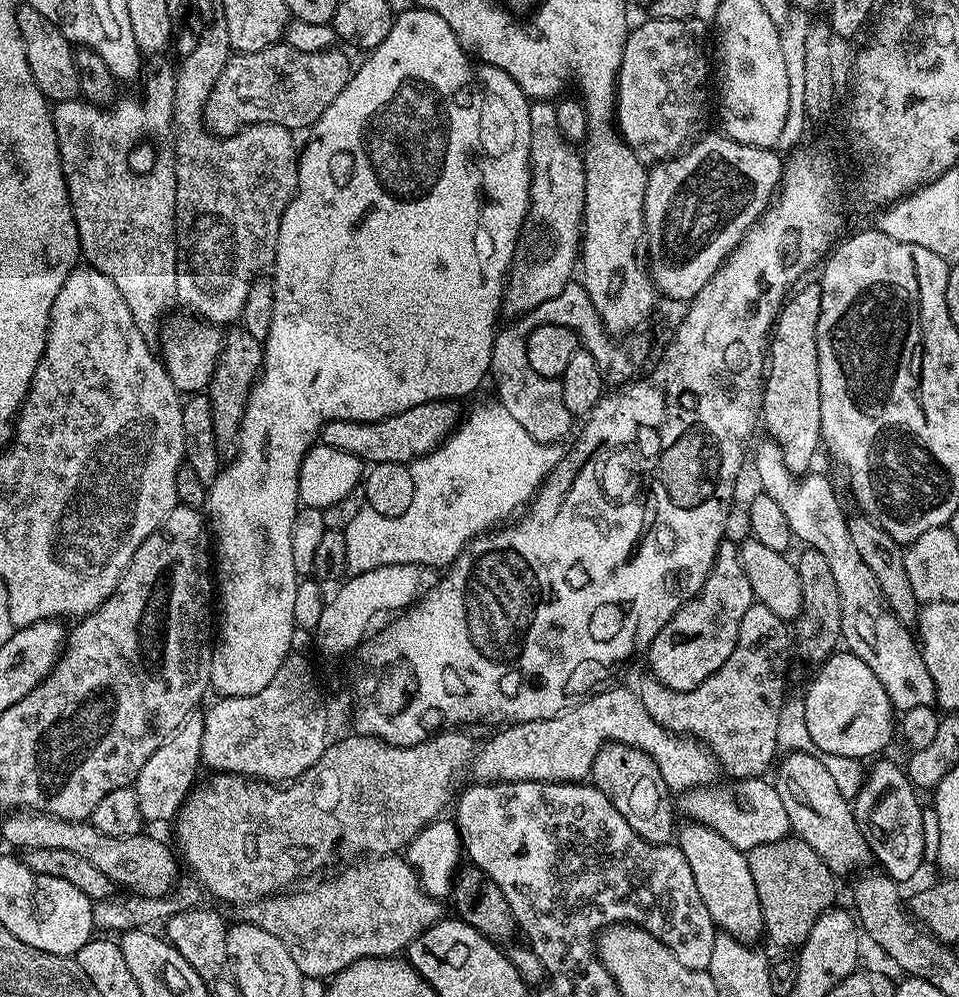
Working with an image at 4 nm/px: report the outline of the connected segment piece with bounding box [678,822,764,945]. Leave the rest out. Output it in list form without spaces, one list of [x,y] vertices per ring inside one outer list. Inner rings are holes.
[[[685,823],[685,828],[678,832],[678,846],[682,854],[686,854],[686,862],[690,862],[690,874],[694,874],[694,886],[698,886],[698,894],[702,894],[702,902],[706,902],[706,910],[710,910],[710,918],[717,929],[725,936],[733,936],[744,944],[755,945],[756,939],[764,936],[764,919],[762,906],[758,902],[758,890],[754,890],[754,878],[750,878],[748,857],[739,848],[730,846],[722,834],[710,830],[701,824]]]

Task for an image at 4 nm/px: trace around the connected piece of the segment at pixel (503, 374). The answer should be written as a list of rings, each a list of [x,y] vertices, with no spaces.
[[[536,308],[533,312],[525,312],[509,328],[501,327],[499,338],[492,343],[492,367],[490,380],[496,383],[498,403],[514,418],[514,422],[522,425],[522,430],[543,444],[555,444],[563,441],[564,435],[571,430],[574,417],[566,410],[566,402],[562,402],[562,386],[559,380],[542,378],[530,370],[530,362],[526,358],[526,350],[530,346],[532,331],[545,323],[544,308]]]

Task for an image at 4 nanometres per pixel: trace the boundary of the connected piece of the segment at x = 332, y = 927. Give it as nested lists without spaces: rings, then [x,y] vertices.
[[[403,855],[364,858],[345,868],[348,869],[337,880],[328,880],[325,884],[318,885],[313,892],[288,890],[283,894],[257,900],[251,905],[251,923],[274,934],[274,938],[278,938],[278,942],[282,942],[286,950],[290,950],[303,976],[324,980],[338,975],[343,968],[359,960],[395,957],[403,953],[414,942],[414,938],[421,936],[431,924],[442,919],[441,901],[424,891],[416,869]]]

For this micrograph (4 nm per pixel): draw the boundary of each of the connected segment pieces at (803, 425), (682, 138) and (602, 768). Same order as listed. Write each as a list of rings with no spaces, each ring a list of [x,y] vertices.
[[[819,283],[797,287],[780,307],[770,333],[762,428],[782,450],[782,462],[791,472],[809,471],[816,451],[821,451],[822,402],[818,382],[818,314],[822,314],[822,294]]]
[[[647,18],[640,25],[633,27],[629,31],[624,49],[622,50],[622,66],[618,70],[616,79],[616,115],[614,117],[615,127],[618,129],[624,144],[630,146],[630,150],[646,166],[659,164],[665,160],[672,159],[673,156],[684,151],[689,144],[693,143],[705,131],[704,123],[708,120],[708,56],[704,53],[704,44],[700,41],[700,36],[686,20],[658,20]]]
[[[606,744],[598,758],[594,758],[590,780],[598,790],[602,790],[602,794],[606,794],[606,798],[610,798],[614,810],[618,810],[618,814],[630,822],[630,830],[634,830],[634,834],[651,844],[673,843],[674,800],[666,786],[666,778],[662,778],[662,770],[658,770],[650,754],[634,746]]]

